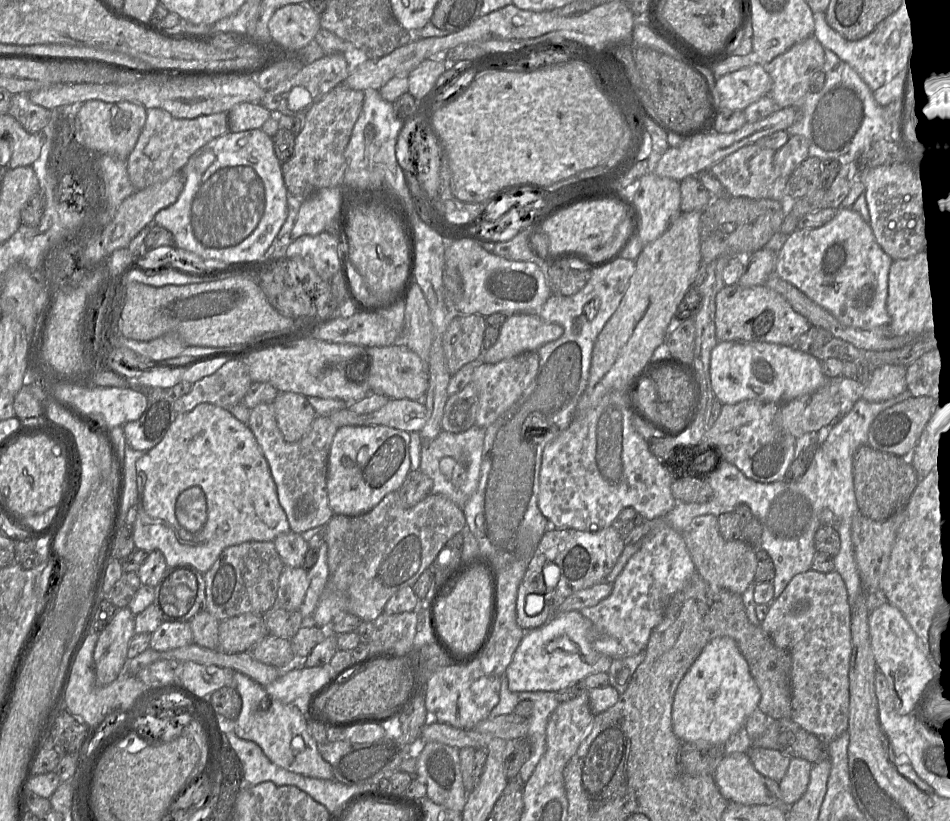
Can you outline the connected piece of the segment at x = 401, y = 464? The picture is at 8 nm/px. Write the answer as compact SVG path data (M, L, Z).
M384 425L343 426L337 429L329 450L327 468L328 503L334 514L357 516L370 511L388 493L398 491L411 471L410 433Z

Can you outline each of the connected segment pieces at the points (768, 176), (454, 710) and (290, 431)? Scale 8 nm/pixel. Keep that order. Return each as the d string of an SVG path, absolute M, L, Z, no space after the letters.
M757 144L744 146L710 167L709 171L720 181L727 195L733 197L768 198L781 203L791 203L788 195L788 177L776 173L773 159L776 151Z
M480 660L466 667L444 666L427 680L424 691L427 712L433 713L440 723L455 728L473 730L481 721L489 718L500 700L500 677L484 672Z
M279 392L273 407L277 425L289 443L301 440L317 416L308 398L294 392Z

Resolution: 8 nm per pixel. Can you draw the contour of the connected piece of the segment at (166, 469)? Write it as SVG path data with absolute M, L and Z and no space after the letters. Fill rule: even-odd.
M202 403L197 405L192 411L187 413L179 413L175 419L175 421L172 423L171 427L169 428L168 432L164 436L164 438L152 449L150 449L144 456L142 456L136 463L136 519L132 526L132 534L133 534L133 540L135 543L136 549L143 550L147 553L153 552L153 551L160 551L166 559L166 563L168 565L168 568L176 568L176 567L193 567L196 570L198 570L200 573L207 572L211 566L214 564L214 562L217 560L219 555L222 553L224 549L226 549L229 546L241 544L244 542L250 542L250 541L274 541L274 539L282 534L287 533L291 531L289 522L287 520L286 513L282 506L280 505L280 502L278 500L277 495L277 488L275 485L275 482L272 478L271 471L269 468L269 464L266 460L266 458L263 455L263 452L254 436L250 428L247 424L243 424L238 419L236 419L229 410L224 409L222 407L219 407L214 404L210 403Z

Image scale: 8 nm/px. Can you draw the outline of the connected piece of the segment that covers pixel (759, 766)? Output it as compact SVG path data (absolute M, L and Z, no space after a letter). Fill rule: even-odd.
M751 747L746 754L760 774L777 782L785 776L791 760L788 755L769 748Z

